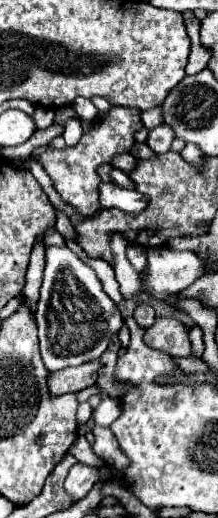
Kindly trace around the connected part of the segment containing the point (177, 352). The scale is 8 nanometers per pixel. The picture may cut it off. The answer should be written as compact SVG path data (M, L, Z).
M156 319L152 329L146 329L144 343L172 357L192 357L188 329L176 319Z

